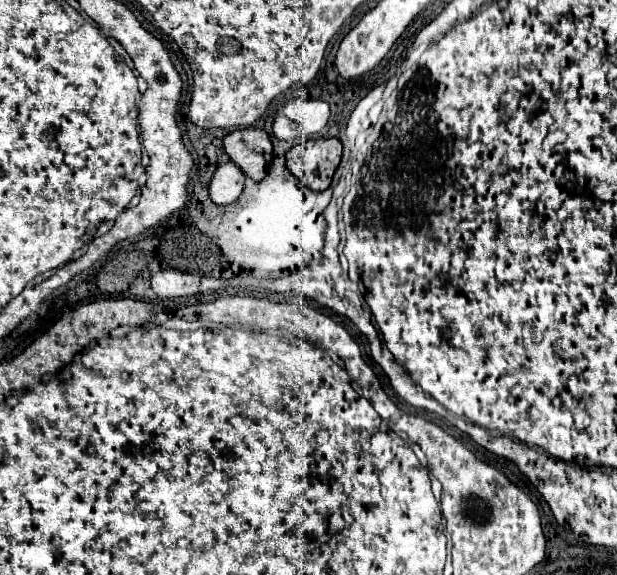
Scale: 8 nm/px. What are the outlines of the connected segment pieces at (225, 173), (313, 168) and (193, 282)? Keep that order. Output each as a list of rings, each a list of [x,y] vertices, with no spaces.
[[[228,162],[228,164],[222,164],[216,168],[214,176],[212,176],[212,182],[210,182],[210,200],[214,204],[232,204],[236,202],[236,198],[242,194],[242,188],[244,188],[244,180],[246,176],[242,174],[242,170]]]
[[[314,138],[288,150],[286,166],[304,186],[318,192],[330,186],[334,170],[340,164],[340,156],[342,142],[338,138]]]
[[[168,268],[168,270],[156,272],[150,278],[150,282],[152,282],[152,290],[160,298],[178,298],[178,296],[192,296],[198,292],[224,288],[225,281]]]

